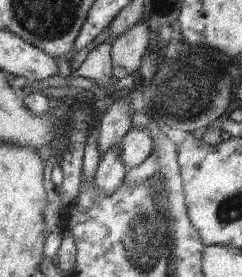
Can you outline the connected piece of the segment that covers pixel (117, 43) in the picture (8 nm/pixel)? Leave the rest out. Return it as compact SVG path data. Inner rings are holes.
M141 21L115 39L112 44L112 60L114 76L118 80L129 75L137 76L139 67L143 65L143 54L146 53L148 32L148 27Z

